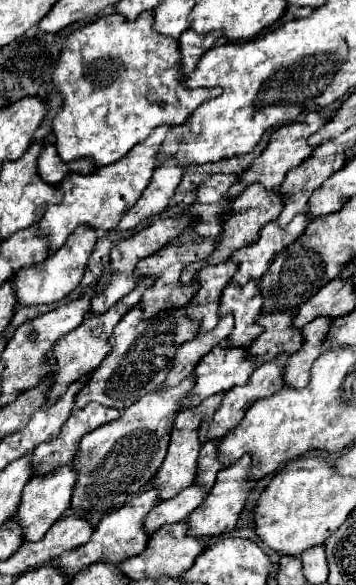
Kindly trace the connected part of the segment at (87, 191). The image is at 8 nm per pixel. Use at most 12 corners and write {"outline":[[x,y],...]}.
{"outline":[[170,125],[118,165],[60,183],[40,221],[50,255],[78,225],[116,229],[156,169]]}

